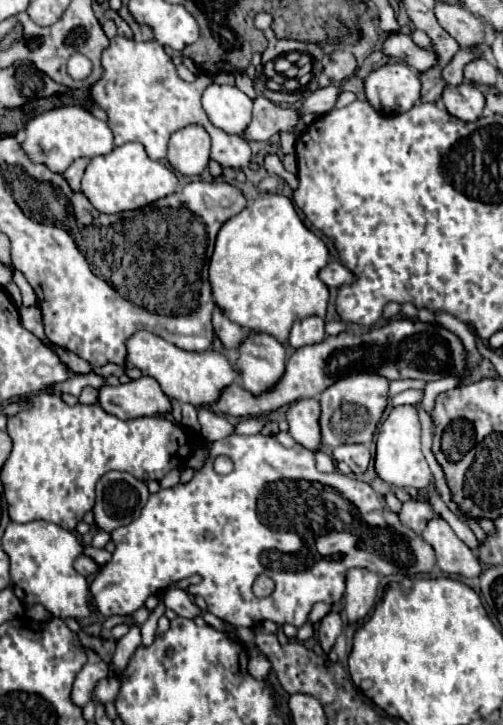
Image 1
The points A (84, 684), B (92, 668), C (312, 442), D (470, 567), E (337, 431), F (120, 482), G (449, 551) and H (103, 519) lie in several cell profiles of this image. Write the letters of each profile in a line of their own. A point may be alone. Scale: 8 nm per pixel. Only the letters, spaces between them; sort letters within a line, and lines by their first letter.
A B
C
D G
E
F H

